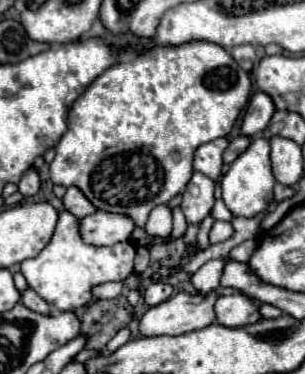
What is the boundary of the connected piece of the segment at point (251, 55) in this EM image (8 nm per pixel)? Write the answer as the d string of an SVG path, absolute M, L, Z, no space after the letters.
M242 44L242 46L234 46L230 48L230 54L234 56L234 60L240 64L240 68L244 68L246 72L252 70L254 62L256 62L256 50L252 44Z

